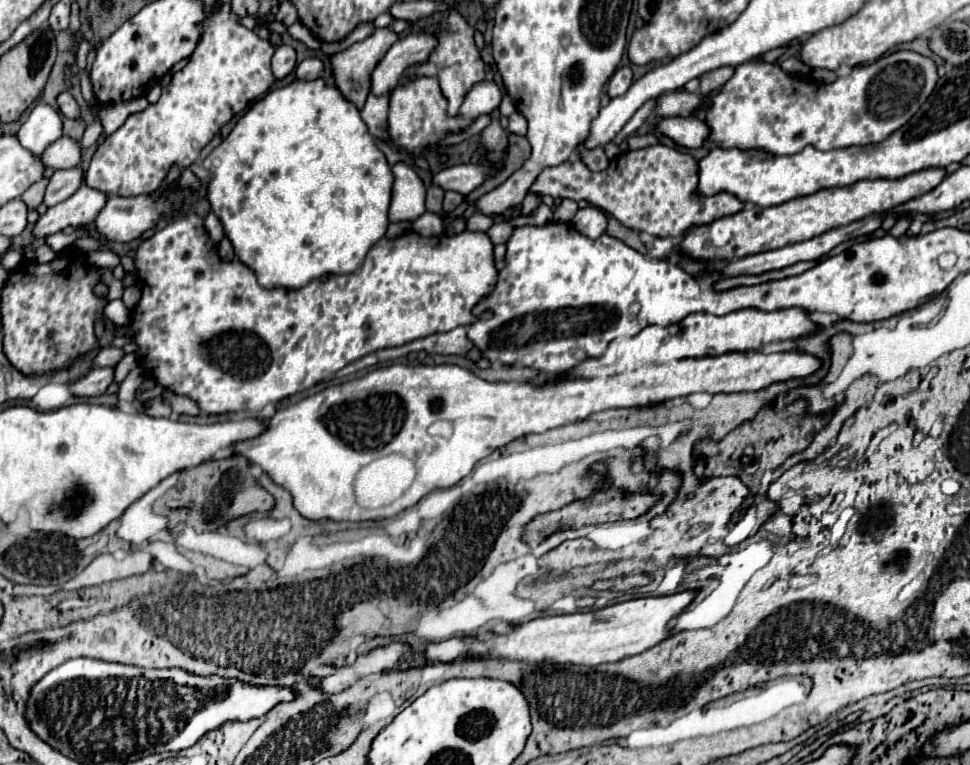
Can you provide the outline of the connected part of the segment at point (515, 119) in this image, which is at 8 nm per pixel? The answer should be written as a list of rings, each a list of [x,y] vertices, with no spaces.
[[[514,111],[514,113],[510,115],[508,131],[510,131],[510,133],[516,133],[516,135],[526,135],[526,119],[524,119],[518,111]]]

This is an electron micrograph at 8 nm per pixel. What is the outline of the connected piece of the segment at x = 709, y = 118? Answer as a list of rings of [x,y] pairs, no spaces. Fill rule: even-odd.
[[[896,51],[892,55],[884,55],[880,57],[878,61],[870,63],[870,65],[860,65],[860,67],[854,67],[850,75],[846,77],[838,77],[834,83],[830,85],[814,85],[810,81],[804,81],[804,79],[798,79],[794,75],[788,75],[784,73],[778,65],[772,65],[772,63],[758,63],[758,61],[748,61],[748,63],[742,63],[736,67],[734,75],[724,83],[724,87],[712,97],[712,107],[706,111],[706,123],[710,125],[712,133],[710,133],[710,141],[714,143],[720,143],[722,147],[740,147],[740,149],[766,149],[768,153],[772,155],[792,155],[792,153],[798,153],[802,151],[806,145],[814,145],[816,149],[820,151],[830,151],[830,149],[838,149],[838,147],[850,147],[850,145],[868,145],[868,143],[878,143],[878,141],[884,141],[890,133],[894,133],[896,129],[900,129],[918,109],[920,105],[930,97],[934,85],[936,85],[936,65],[932,59],[928,57],[922,57],[914,51]],[[854,115],[860,115],[858,121],[854,121]]]

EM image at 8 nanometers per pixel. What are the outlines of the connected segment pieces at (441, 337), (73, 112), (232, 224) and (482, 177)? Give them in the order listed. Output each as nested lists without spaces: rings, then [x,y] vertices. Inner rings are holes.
[[[456,327],[446,333],[434,333],[416,341],[410,341],[408,345],[402,345],[396,349],[396,357],[408,355],[408,351],[426,351],[426,353],[440,353],[440,355],[464,355],[474,345],[466,337],[466,327]]]
[[[62,91],[62,93],[58,95],[58,107],[60,107],[60,111],[62,111],[68,119],[78,119],[78,117],[80,117],[78,103],[76,103],[76,99],[74,99],[68,91]]]
[[[322,79],[316,81],[294,81],[286,87],[274,89],[270,91],[264,99],[256,101],[236,123],[236,127],[232,129],[232,133],[210,151],[210,155],[202,161],[202,165],[212,171],[212,179],[208,185],[208,201],[214,209],[214,213],[220,217],[224,231],[228,235],[228,239],[234,245],[234,253],[238,255],[238,259],[248,265],[256,277],[258,283],[266,289],[272,287],[290,287],[290,289],[298,289],[304,287],[308,281],[316,279],[316,277],[324,277],[324,275],[332,275],[332,273],[352,273],[356,271],[362,261],[364,255],[368,253],[368,249],[386,235],[388,229],[388,205],[390,205],[390,191],[392,191],[392,171],[390,165],[386,163],[384,153],[376,147],[374,137],[368,133],[366,123],[360,117],[360,111],[356,109],[356,105],[352,105],[350,101],[346,101],[340,91],[334,85],[326,85]]]
[[[470,163],[456,165],[456,167],[448,167],[448,169],[442,169],[440,173],[436,173],[432,177],[432,185],[468,195],[470,191],[480,187],[492,175],[492,171],[494,169],[490,169],[490,167],[480,167],[480,165],[470,165]]]

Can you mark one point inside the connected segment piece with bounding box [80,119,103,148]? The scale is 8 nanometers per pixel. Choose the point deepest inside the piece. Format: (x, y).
(93, 131)

